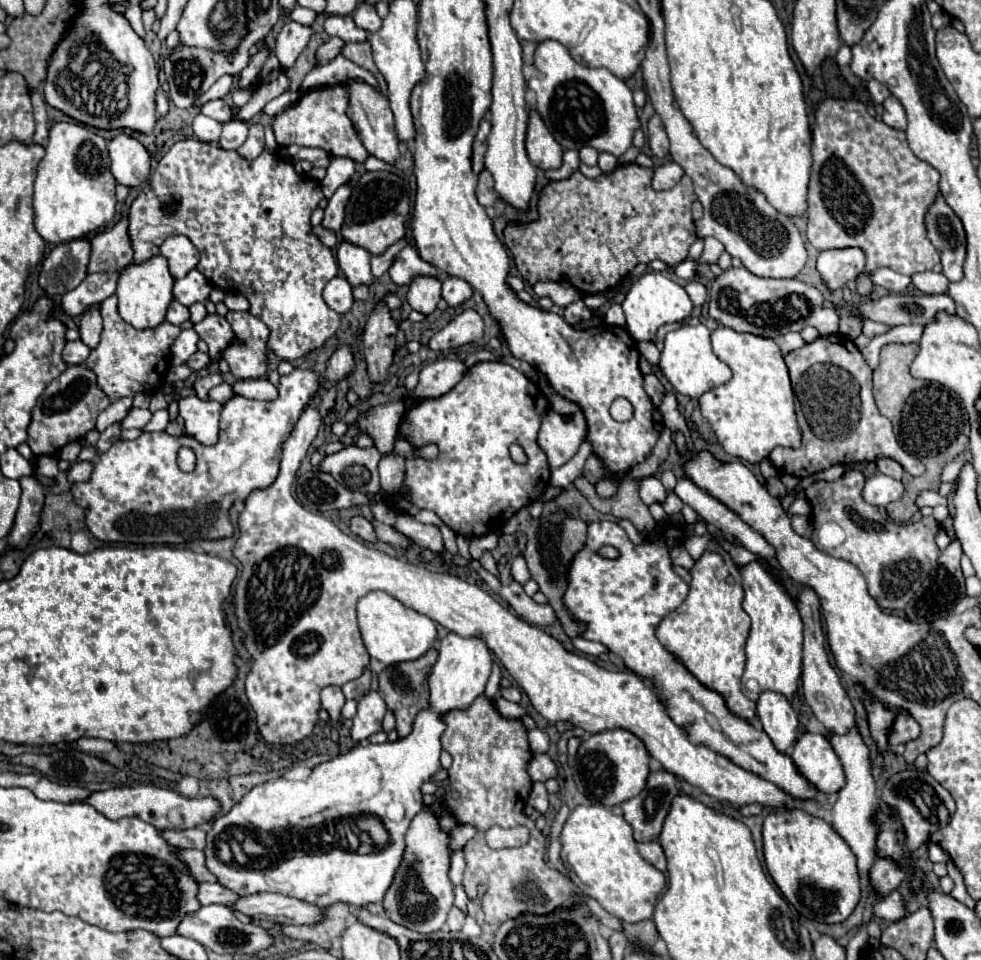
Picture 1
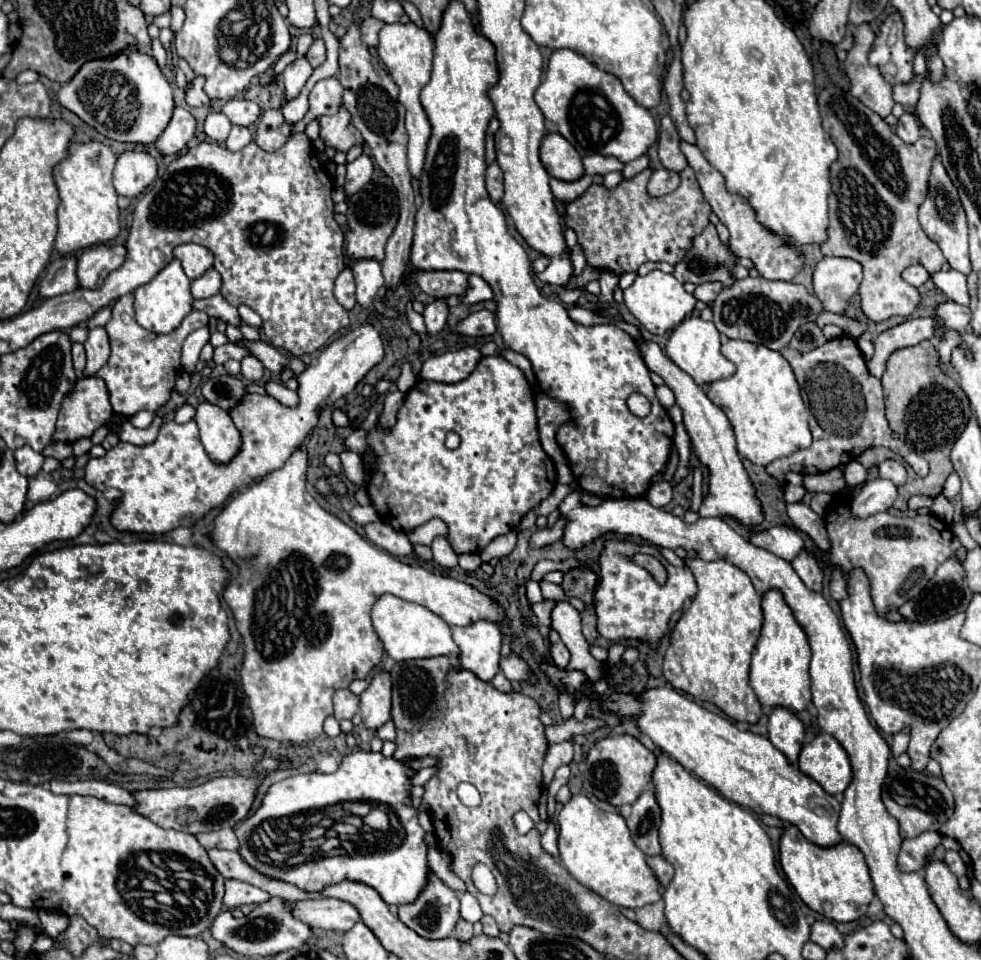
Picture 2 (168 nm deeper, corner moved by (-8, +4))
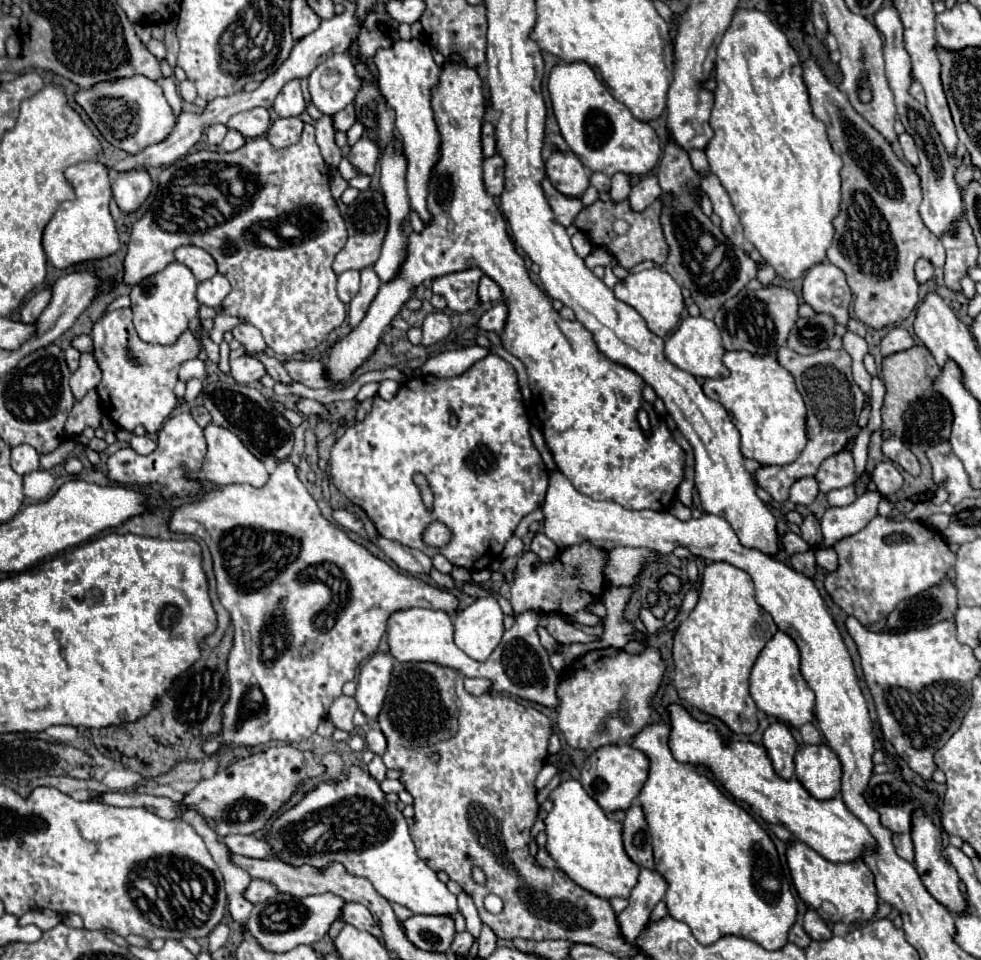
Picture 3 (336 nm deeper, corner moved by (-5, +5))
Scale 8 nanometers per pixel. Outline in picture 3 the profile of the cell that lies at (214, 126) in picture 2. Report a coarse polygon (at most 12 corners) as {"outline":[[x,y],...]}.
{"outline":[[220,123],[206,131],[210,145],[220,145],[228,133],[226,125]]}

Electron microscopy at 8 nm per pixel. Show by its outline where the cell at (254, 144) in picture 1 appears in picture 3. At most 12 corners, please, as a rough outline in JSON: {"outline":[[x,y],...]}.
{"outline":[[298,117],[276,119],[266,139],[282,149],[300,141]]}

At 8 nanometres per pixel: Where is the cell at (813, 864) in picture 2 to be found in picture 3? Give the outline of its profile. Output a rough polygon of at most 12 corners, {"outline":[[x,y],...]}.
{"outline":[[792,841],[792,883],[828,923],[866,923],[878,911],[862,859],[832,863]]}

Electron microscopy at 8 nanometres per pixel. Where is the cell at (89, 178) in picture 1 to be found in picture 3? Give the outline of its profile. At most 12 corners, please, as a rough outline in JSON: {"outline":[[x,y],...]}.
{"outline":[[68,167],[76,199],[46,225],[56,269],[104,259],[120,247],[108,167]]}

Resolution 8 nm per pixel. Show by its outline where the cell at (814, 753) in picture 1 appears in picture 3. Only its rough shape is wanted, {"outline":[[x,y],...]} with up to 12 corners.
{"outline":[[802,745],[796,779],[814,799],[840,793],[842,767],[826,745]]}

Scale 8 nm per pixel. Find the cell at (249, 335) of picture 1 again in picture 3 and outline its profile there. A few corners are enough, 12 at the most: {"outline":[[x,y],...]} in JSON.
{"outline":[[258,359],[230,361],[236,383],[254,383],[266,375]]}

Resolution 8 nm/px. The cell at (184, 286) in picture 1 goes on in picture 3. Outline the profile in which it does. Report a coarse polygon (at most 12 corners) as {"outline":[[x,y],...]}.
{"outline":[[216,273],[198,283],[198,301],[212,309],[222,309],[230,283]]}

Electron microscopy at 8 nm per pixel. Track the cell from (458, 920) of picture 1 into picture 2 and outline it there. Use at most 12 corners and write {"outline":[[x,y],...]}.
{"outline":[[461,918],[455,928],[459,940],[473,936],[473,924]]}

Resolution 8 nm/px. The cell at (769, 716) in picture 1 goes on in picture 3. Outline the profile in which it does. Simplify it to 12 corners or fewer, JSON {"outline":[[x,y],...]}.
{"outline":[[776,721],[764,749],[782,779],[794,777],[798,749],[790,729]]}

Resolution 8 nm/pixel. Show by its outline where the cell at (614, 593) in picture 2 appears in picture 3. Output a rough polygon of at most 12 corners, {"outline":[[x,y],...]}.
{"outline":[[674,575],[660,579],[660,589],[676,593],[680,589],[680,579]]}

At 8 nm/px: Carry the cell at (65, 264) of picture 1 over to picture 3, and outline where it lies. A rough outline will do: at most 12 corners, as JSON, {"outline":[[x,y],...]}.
{"outline":[[50,289],[36,293],[20,311],[20,323],[34,323],[50,301]]}

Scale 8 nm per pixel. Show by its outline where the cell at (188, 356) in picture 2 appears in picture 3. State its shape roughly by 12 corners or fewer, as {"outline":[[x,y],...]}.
{"outline":[[200,359],[186,361],[180,367],[180,381],[208,377]]}

